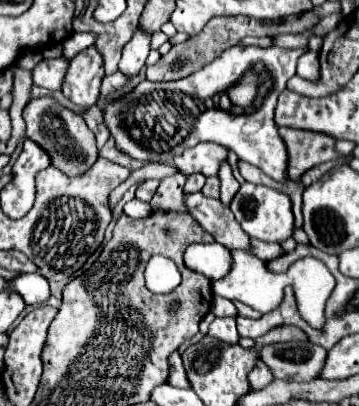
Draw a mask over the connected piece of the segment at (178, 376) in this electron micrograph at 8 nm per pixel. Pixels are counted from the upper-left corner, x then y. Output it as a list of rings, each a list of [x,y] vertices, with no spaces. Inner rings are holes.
[[[174,352],[170,356],[170,378],[168,378],[168,384],[176,386],[176,388],[190,388],[190,382],[186,378],[186,372],[184,372],[184,366],[182,366],[182,360],[180,360],[178,352]]]

